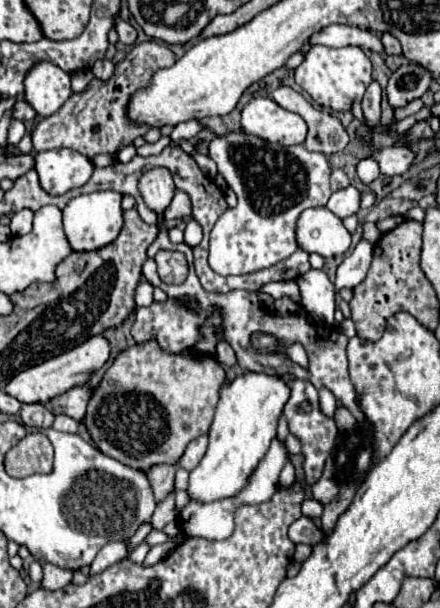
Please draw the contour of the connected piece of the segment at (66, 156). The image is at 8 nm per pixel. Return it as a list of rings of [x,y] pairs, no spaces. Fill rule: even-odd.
[[[54,149],[36,153],[36,167],[40,175],[40,183],[52,195],[66,193],[82,183],[86,183],[92,175],[92,163],[78,151],[72,149]]]

